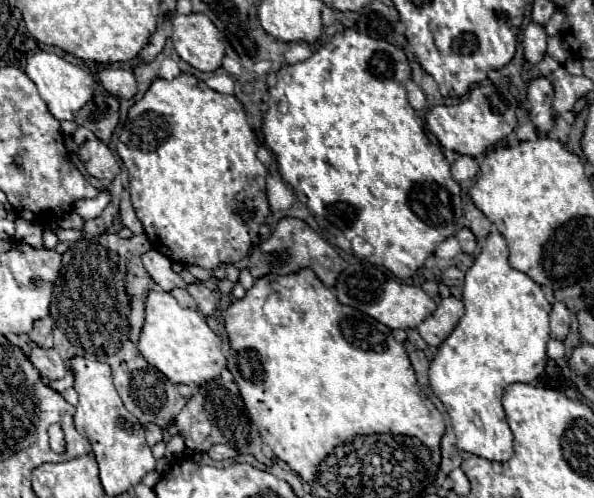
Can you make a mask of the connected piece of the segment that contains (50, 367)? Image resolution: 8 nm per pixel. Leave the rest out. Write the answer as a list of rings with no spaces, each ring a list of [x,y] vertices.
[[[33,347],[29,359],[41,371],[43,377],[47,377],[47,379],[61,379],[61,377],[65,377],[65,363],[63,363],[63,359],[59,357],[59,353],[55,349]]]

